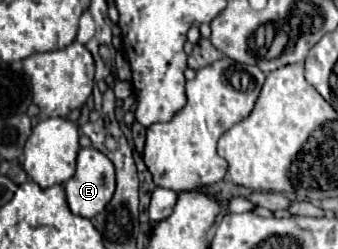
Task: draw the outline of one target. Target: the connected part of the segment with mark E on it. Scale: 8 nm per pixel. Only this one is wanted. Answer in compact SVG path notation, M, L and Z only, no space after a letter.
M83 147L77 155L75 175L65 183L67 203L75 215L93 219L105 209L115 191L113 163L95 147Z

